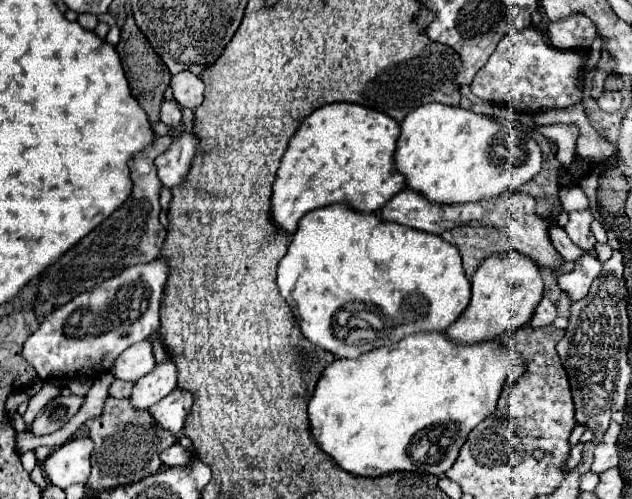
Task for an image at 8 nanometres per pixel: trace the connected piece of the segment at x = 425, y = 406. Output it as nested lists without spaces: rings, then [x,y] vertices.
[[[419,333],[419,335],[409,335],[405,339],[401,339],[399,343],[393,343],[389,347],[379,347],[375,351],[369,351],[367,355],[361,355],[357,359],[335,359],[331,365],[325,367],[313,397],[309,399],[309,427],[311,427],[311,435],[315,439],[315,443],[319,445],[319,449],[331,457],[335,461],[335,465],[351,475],[357,477],[377,477],[377,475],[389,475],[391,471],[411,471],[411,473],[429,473],[429,475],[439,475],[445,473],[457,459],[461,443],[467,439],[469,431],[473,427],[477,427],[487,415],[491,415],[497,407],[497,399],[507,383],[509,377],[519,379],[519,375],[523,375],[523,361],[519,359],[519,355],[507,351],[503,347],[503,343],[499,339],[495,341],[485,341],[485,343],[477,343],[477,345],[455,345],[451,339],[447,339],[447,335],[443,333]]]

